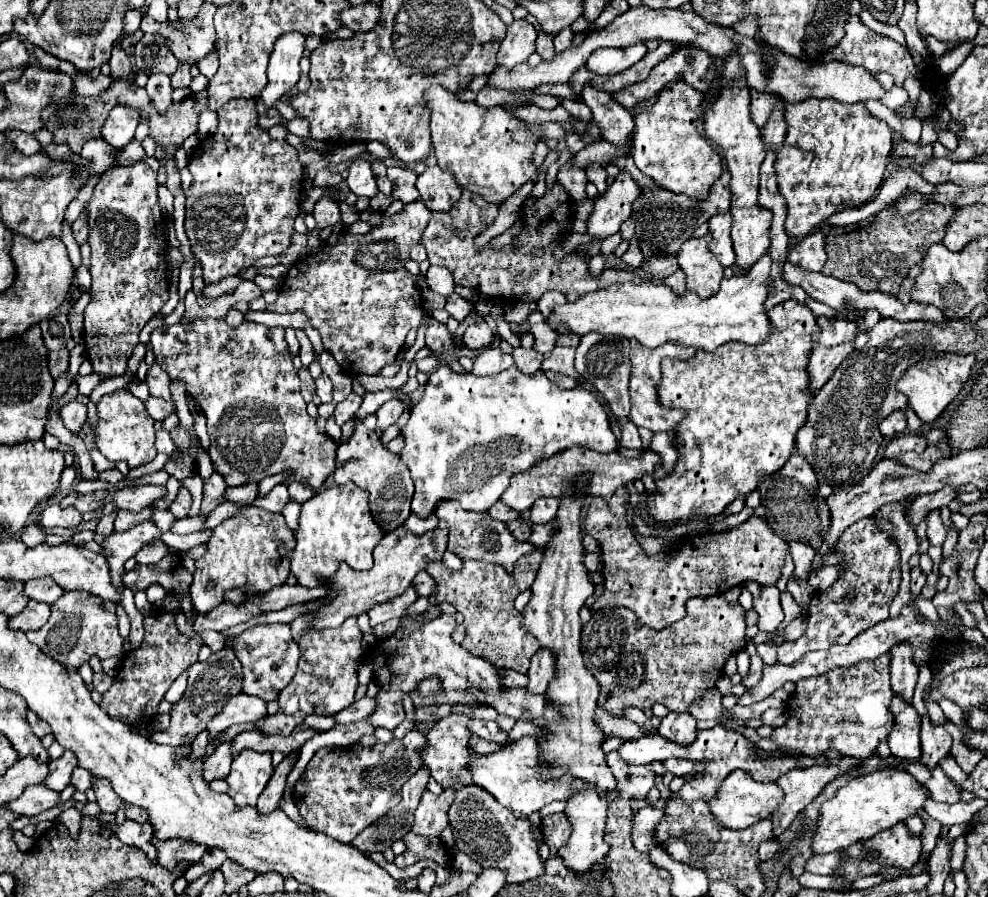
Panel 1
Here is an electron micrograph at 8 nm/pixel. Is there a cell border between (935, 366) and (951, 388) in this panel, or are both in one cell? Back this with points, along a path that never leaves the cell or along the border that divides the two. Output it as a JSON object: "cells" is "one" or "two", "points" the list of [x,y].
{"cells":"one","points":[[939,386]]}

